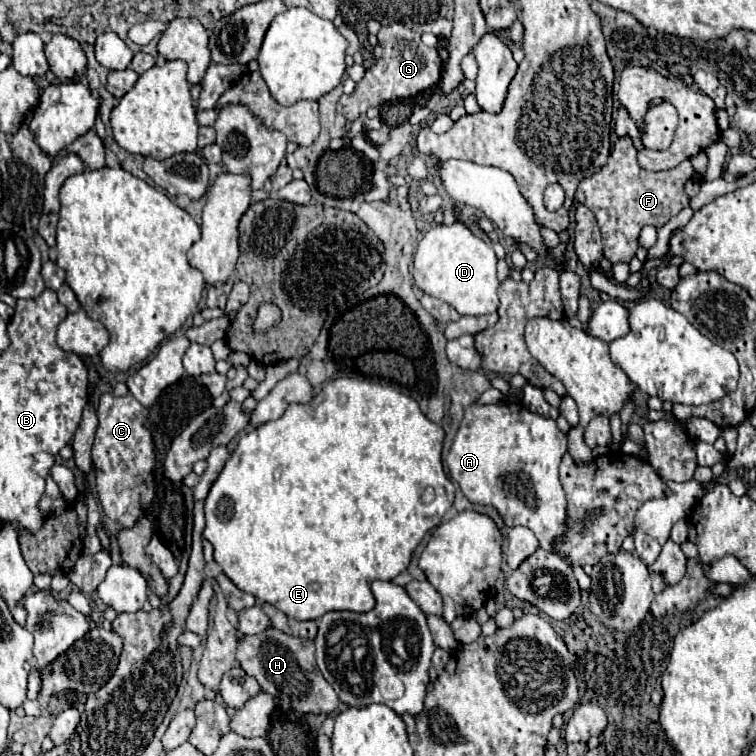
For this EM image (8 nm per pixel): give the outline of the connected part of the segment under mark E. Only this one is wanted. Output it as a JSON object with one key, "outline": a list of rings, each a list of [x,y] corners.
{"outline":[[[341,377],[323,385],[323,389],[305,405],[289,405],[281,419],[269,421],[245,433],[239,439],[239,445],[227,459],[221,475],[213,483],[207,499],[205,499],[205,531],[203,537],[215,549],[215,561],[223,567],[223,573],[245,593],[253,595],[257,603],[277,605],[291,619],[321,619],[329,611],[355,611],[367,613],[375,607],[375,597],[371,593],[371,583],[375,579],[393,579],[403,573],[411,561],[413,551],[421,543],[427,531],[441,523],[445,511],[453,505],[455,487],[447,479],[441,465],[441,449],[443,449],[445,431],[431,423],[419,409],[419,404],[410,392],[400,387],[381,385],[367,379],[351,379]]]}

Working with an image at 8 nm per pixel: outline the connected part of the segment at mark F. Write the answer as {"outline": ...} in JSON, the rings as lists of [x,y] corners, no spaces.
{"outline":[[[623,137],[613,145],[613,151],[609,155],[607,165],[601,171],[597,171],[595,175],[591,175],[589,179],[583,179],[579,183],[575,197],[581,205],[589,207],[597,217],[597,223],[599,223],[601,235],[603,235],[605,257],[611,263],[629,263],[637,253],[637,247],[639,247],[637,239],[639,239],[639,233],[645,225],[663,227],[681,209],[685,209],[689,205],[689,197],[685,195],[685,183],[691,177],[693,177],[693,167],[691,167],[690,159],[686,159],[681,165],[677,165],[675,169],[669,169],[669,171],[645,171],[645,169],[641,169],[637,163],[637,149],[633,147],[633,141],[629,137]]]}

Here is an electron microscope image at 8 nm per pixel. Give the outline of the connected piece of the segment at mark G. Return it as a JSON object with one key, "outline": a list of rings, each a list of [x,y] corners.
{"outline":[[[393,23],[381,27],[377,39],[379,39],[377,49],[373,49],[377,63],[365,71],[365,77],[355,87],[355,95],[361,101],[369,105],[381,105],[393,99],[407,99],[415,97],[419,91],[435,87],[441,81],[441,69],[443,69],[441,57],[437,49],[429,49],[427,45],[423,45],[419,33],[411,31],[403,23]]]}

